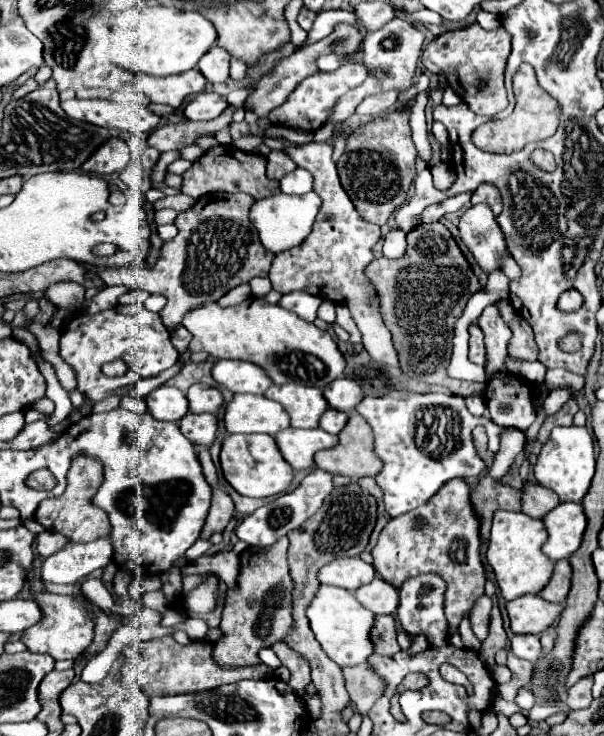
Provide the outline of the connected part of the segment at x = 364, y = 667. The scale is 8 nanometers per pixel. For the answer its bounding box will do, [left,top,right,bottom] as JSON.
[345,662,385,714]

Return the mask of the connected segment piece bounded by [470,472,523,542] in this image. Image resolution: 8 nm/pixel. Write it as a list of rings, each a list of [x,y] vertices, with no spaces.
[[[489,472],[481,478],[481,482],[471,490],[470,500],[475,516],[479,518],[479,538],[481,542],[489,540],[491,518],[495,510],[521,510],[521,490],[501,484],[501,480],[491,478]]]

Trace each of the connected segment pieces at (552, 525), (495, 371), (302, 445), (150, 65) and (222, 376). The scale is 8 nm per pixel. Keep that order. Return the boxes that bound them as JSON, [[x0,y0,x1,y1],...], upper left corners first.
[[543,502,587,560],[479,306,511,378],[277,428,337,470],[105,6,217,76],[213,360,273,394]]

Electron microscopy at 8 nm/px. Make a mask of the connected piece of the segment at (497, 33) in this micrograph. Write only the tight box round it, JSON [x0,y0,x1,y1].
[421,24,511,116]

